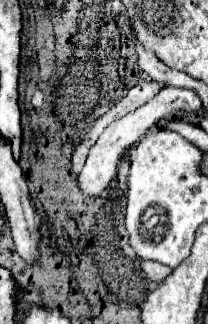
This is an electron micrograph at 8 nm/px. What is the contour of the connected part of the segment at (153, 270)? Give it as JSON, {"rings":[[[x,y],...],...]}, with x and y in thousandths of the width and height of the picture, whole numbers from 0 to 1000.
{"rings":[[[683,809],[683,833],[740,870],[779,870],[827,840],[827,827],[808,827],[808,821],[769,815],[769,809]]]}

